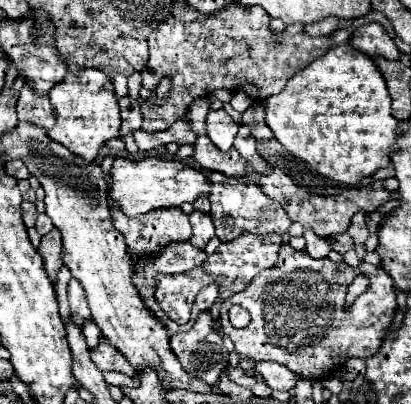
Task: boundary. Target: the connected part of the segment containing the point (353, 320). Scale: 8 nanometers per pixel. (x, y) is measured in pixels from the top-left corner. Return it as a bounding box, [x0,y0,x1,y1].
[221,244,395,380]

